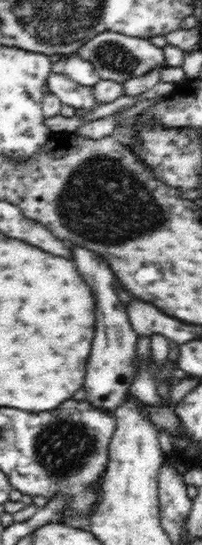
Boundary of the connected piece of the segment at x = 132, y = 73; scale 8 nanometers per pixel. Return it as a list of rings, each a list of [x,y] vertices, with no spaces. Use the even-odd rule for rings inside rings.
[[[109,31],[102,32],[97,37],[93,37],[91,41],[87,41],[85,45],[81,45],[81,49],[76,53],[79,54],[79,57],[91,62],[95,66],[101,80],[111,80],[117,83],[141,77],[141,75],[149,73],[155,67],[165,67],[167,65],[163,48],[151,44],[148,39],[129,37],[121,33]]]

